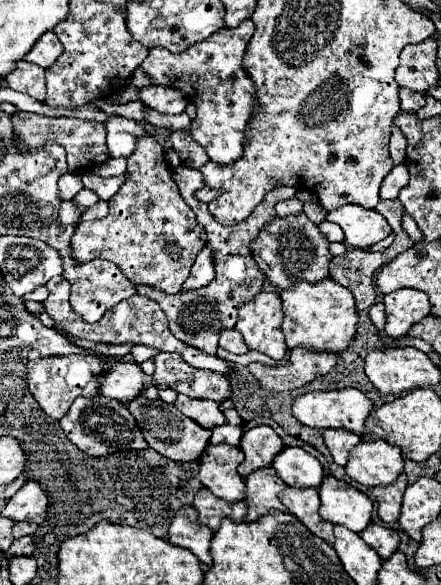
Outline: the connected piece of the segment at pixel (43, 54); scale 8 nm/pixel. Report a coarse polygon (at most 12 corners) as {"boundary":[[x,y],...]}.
{"boundary":[[45,32],[27,62],[49,68],[63,52],[55,32]]}

